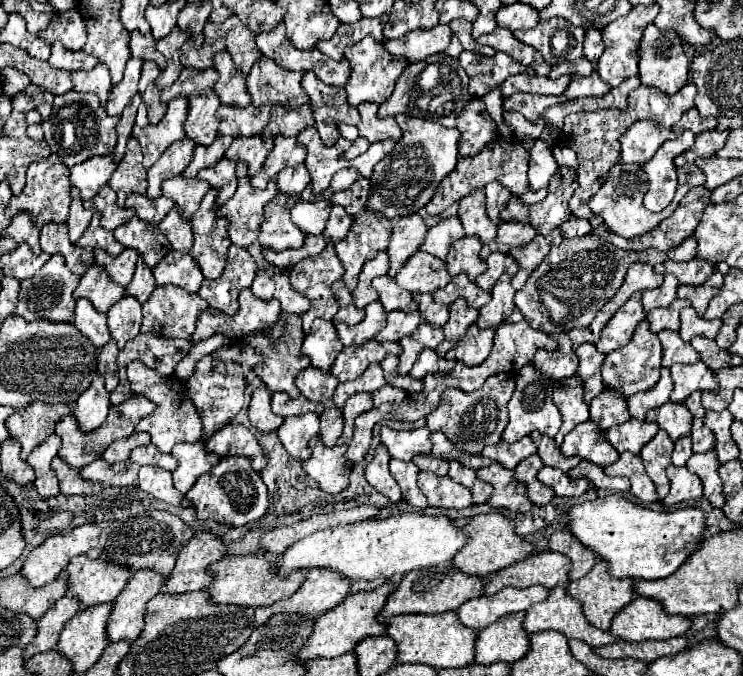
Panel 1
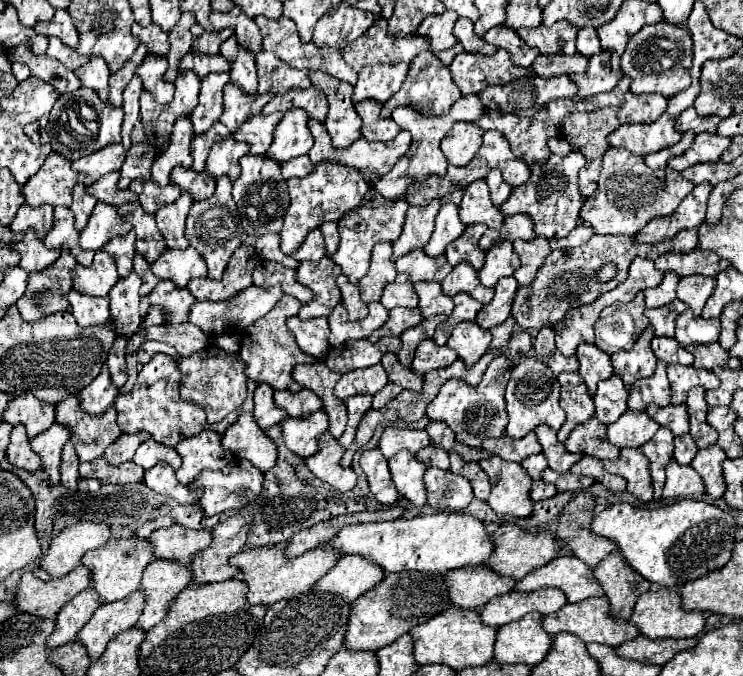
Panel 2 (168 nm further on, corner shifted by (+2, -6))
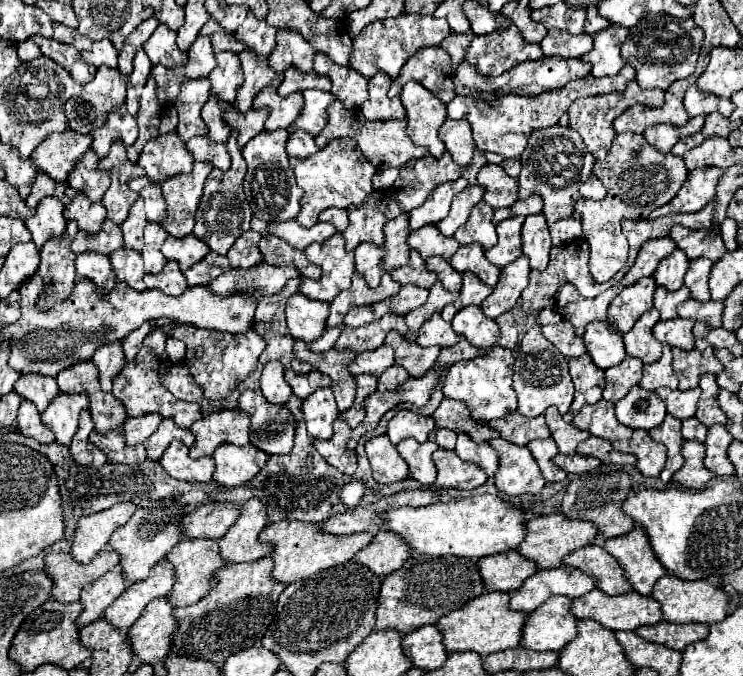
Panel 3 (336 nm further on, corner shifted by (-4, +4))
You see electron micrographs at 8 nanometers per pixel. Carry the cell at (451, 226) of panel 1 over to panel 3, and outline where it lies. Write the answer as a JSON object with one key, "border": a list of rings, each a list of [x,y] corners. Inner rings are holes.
{"border":[[[470,186],[470,188],[466,188],[466,192],[460,192],[458,196],[454,196],[448,216],[438,222],[440,232],[444,236],[452,236],[456,232],[456,228],[468,220],[470,210],[482,200],[482,196],[484,196],[482,186]]]}

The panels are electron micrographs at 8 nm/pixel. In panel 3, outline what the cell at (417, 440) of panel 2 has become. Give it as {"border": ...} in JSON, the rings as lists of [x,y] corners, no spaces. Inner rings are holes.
{"border":[[[398,410],[396,416],[388,422],[388,438],[392,444],[398,444],[404,438],[414,438],[426,442],[428,434],[434,430],[432,416],[422,416],[412,410]]]}

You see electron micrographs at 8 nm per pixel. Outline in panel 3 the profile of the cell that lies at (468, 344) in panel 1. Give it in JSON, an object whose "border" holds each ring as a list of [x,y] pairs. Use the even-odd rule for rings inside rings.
{"border":[[[466,306],[462,308],[454,320],[452,328],[456,334],[464,336],[476,348],[492,348],[498,342],[498,324],[492,318],[486,318],[480,312],[480,306]]]}

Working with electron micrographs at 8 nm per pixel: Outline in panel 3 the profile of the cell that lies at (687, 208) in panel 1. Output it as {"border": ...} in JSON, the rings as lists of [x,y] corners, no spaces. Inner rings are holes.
{"border":[[[714,166],[690,170],[686,182],[678,190],[678,196],[674,196],[670,204],[656,208],[648,218],[660,218],[672,212],[698,212],[702,206],[706,206],[716,196],[716,184],[722,174],[724,170],[714,168]]]}

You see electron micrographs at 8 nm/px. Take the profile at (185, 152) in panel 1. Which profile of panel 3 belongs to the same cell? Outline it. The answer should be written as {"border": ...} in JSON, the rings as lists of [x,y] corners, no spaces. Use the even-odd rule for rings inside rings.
{"border":[[[194,78],[180,82],[180,94],[174,100],[178,110],[178,136],[186,142],[192,136],[206,136],[208,128],[200,118],[202,104],[210,96],[210,80],[208,78]]]}

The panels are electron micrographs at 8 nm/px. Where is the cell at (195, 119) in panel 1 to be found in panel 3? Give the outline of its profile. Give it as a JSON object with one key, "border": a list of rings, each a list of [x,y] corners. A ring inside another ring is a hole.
{"border":[[[218,52],[216,68],[210,72],[212,94],[218,94],[226,102],[234,102],[238,88],[242,86],[242,68],[238,54],[234,52]]]}

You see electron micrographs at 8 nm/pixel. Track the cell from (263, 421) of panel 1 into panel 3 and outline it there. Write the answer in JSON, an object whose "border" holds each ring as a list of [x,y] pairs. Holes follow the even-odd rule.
{"border":[[[268,362],[260,376],[260,390],[264,398],[272,404],[286,404],[292,388],[284,380],[284,366],[280,362]]]}

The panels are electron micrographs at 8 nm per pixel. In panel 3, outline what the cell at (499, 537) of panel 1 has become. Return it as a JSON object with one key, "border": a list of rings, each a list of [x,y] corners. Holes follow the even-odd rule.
{"border":[[[564,514],[540,516],[528,522],[526,540],[518,546],[518,552],[522,552],[522,556],[530,556],[530,560],[534,560],[540,568],[558,568],[570,552],[584,548],[588,544],[594,544],[596,536],[598,536],[598,526],[594,522],[572,520],[572,518],[566,518]]]}

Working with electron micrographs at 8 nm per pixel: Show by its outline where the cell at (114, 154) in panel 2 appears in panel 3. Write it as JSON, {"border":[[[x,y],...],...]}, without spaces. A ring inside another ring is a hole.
{"border":[[[126,106],[124,108],[116,108],[108,114],[106,124],[102,128],[96,128],[92,132],[92,150],[102,158],[106,156],[106,152],[110,150],[110,144],[114,140],[122,140],[126,146],[134,144],[138,136],[138,126],[136,126],[136,118],[128,114]]]}

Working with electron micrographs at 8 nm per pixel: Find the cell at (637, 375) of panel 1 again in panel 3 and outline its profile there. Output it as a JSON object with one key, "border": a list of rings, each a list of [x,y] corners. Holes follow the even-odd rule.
{"border":[[[652,308],[634,324],[634,328],[630,332],[624,334],[626,352],[634,358],[640,358],[644,364],[656,362],[662,354],[662,344],[652,334],[652,328],[658,320],[660,320],[660,316]]]}

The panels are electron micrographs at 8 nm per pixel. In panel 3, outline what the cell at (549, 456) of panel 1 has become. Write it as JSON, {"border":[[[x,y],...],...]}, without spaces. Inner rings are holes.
{"border":[[[548,408],[544,412],[546,416],[546,424],[552,432],[552,438],[556,440],[558,444],[558,452],[560,454],[570,454],[570,452],[576,452],[576,446],[586,440],[590,436],[590,432],[586,430],[580,430],[578,426],[574,424],[566,424],[562,420],[562,414],[558,412],[558,408]]]}

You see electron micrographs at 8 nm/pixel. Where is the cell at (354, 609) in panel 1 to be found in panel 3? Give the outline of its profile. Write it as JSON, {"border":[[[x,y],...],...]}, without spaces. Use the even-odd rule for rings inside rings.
{"border":[[[418,554],[410,558],[400,570],[384,578],[382,592],[378,598],[376,628],[394,628],[402,634],[410,634],[420,626],[434,624],[438,618],[462,608],[466,602],[482,596],[484,592],[486,584],[474,560],[460,556],[432,558],[426,554]]]}

